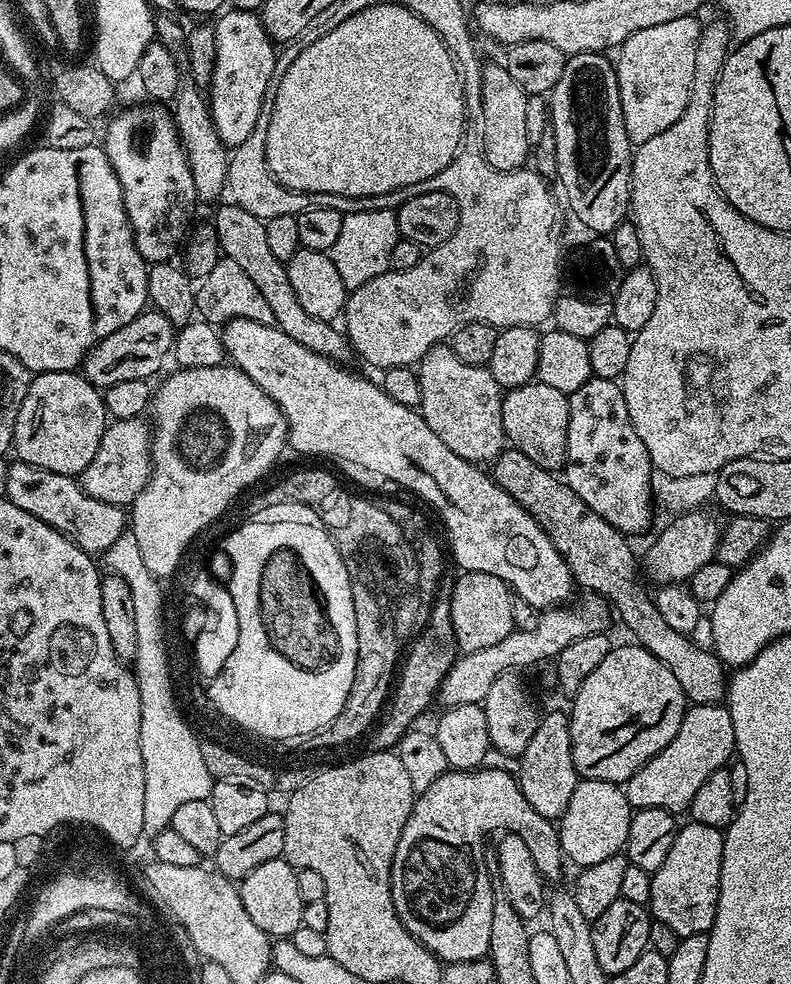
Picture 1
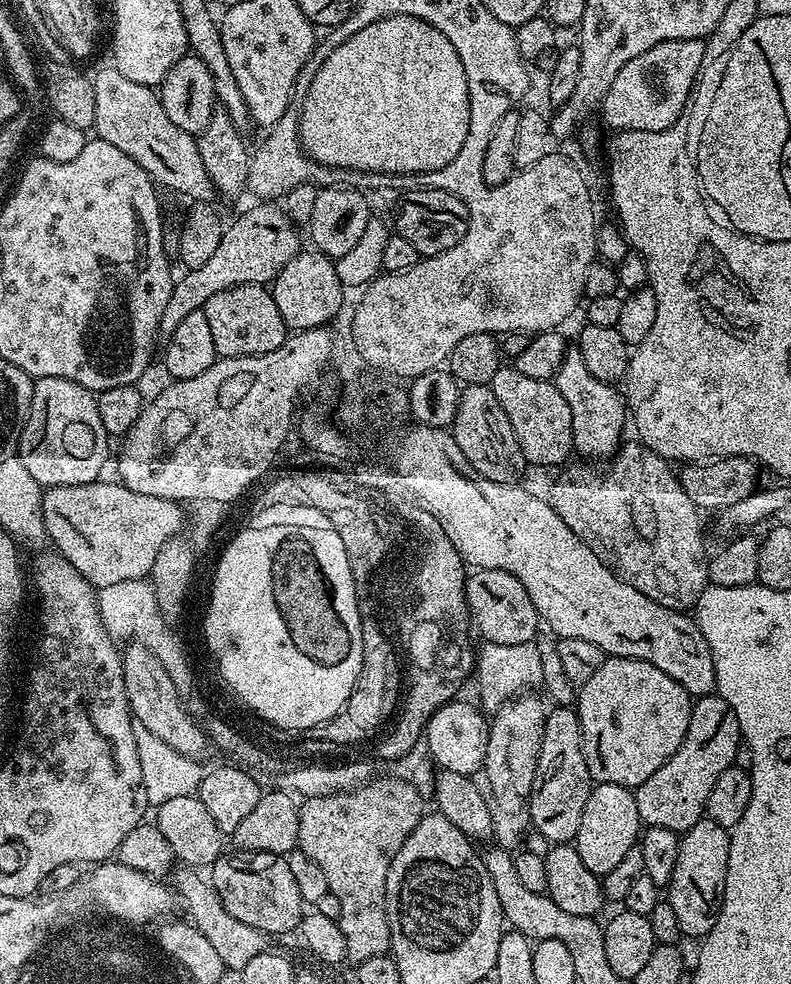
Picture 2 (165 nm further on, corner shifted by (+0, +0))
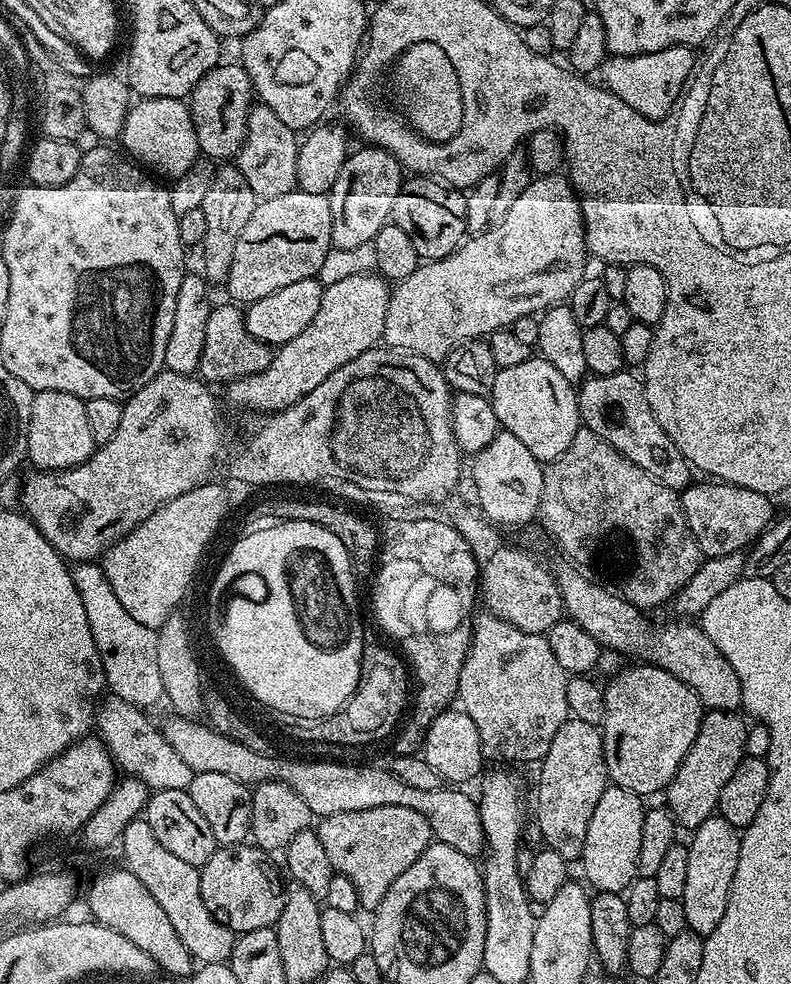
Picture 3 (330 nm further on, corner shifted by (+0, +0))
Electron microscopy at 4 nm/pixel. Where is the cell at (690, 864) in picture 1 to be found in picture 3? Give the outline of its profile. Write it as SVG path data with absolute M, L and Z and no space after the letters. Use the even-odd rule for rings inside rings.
M713 814L702 822L691 833L692 840L688 844L688 857L690 862L686 865L686 890L684 891L684 909L686 910L687 931L697 932L699 936L706 937L722 922L722 914L726 914L726 902L730 898L730 886L734 882L734 870L738 870L738 854L740 853L741 833L726 818Z

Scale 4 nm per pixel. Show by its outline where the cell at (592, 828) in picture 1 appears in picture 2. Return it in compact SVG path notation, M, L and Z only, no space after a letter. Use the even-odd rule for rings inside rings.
M596 784L590 798L586 798L586 810L582 810L582 826L578 826L574 847L586 870L603 878L622 862L626 850L637 847L641 832L635 791L613 784Z

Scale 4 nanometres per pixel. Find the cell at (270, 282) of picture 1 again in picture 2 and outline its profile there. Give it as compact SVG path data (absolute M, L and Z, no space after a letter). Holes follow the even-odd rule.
M114 66L102 69L97 76L93 75L91 82L94 86L92 128L99 139L110 142L110 146L118 146L122 154L134 158L134 162L138 162L138 166L146 170L161 189L169 188L172 192L185 192L193 201L213 199L214 189L210 182L210 174L206 174L206 166L202 166L202 154L198 154L197 137L179 126L174 126L174 122L166 118L166 110L162 110L159 95L149 85L130 82L130 78L126 78Z

